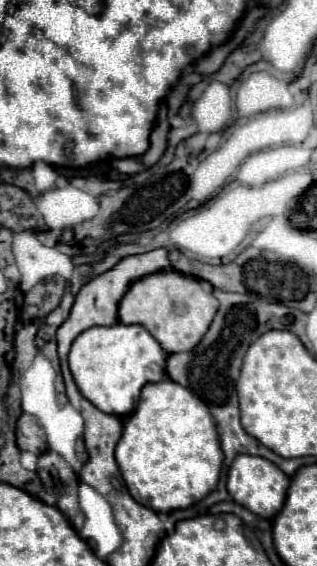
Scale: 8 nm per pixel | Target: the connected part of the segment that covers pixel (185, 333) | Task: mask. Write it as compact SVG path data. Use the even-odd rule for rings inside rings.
M160 271L134 281L120 301L118 315L124 325L144 325L170 355L194 349L194 345L202 341L216 311L218 301L212 295L212 285L208 281L186 277L178 271Z

